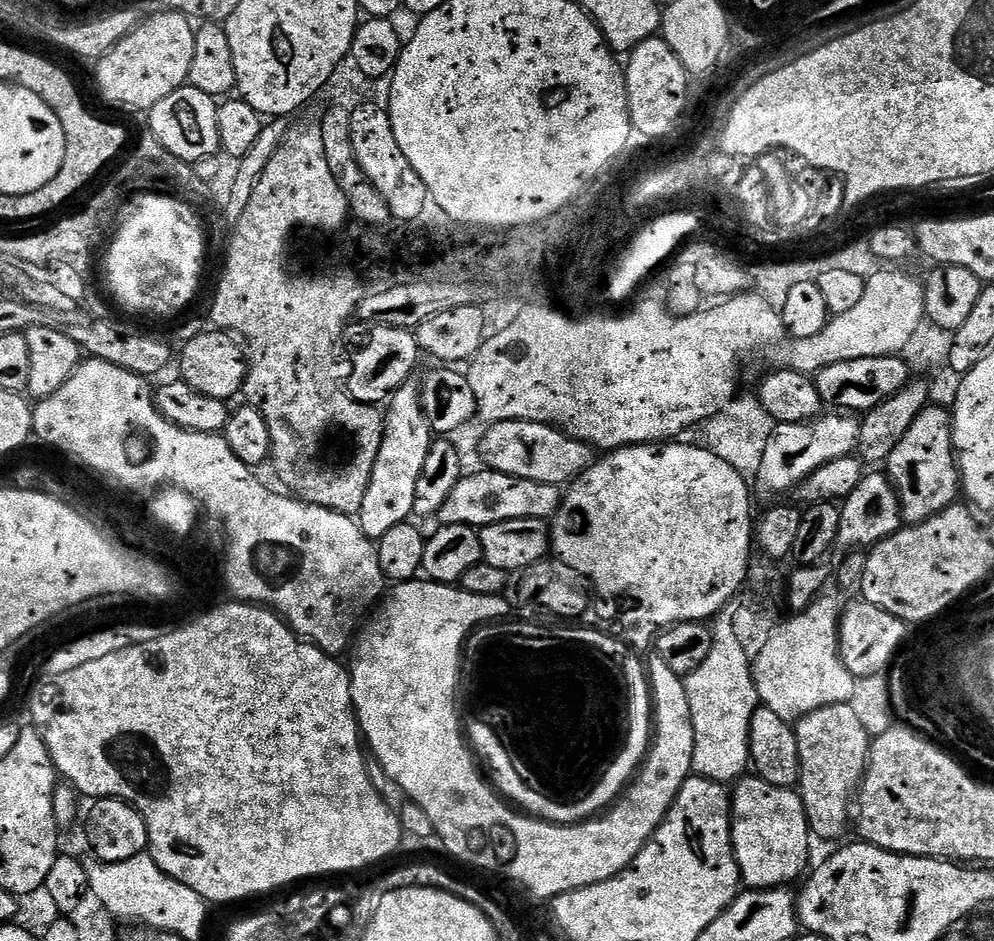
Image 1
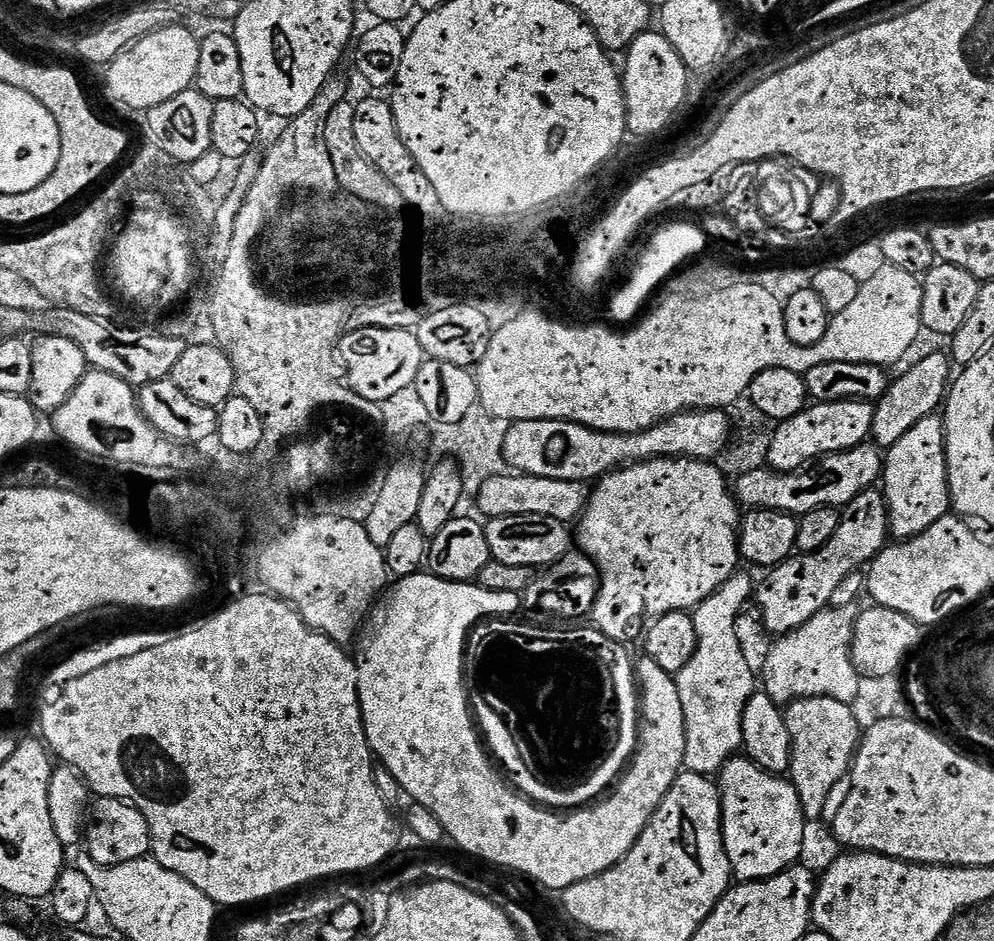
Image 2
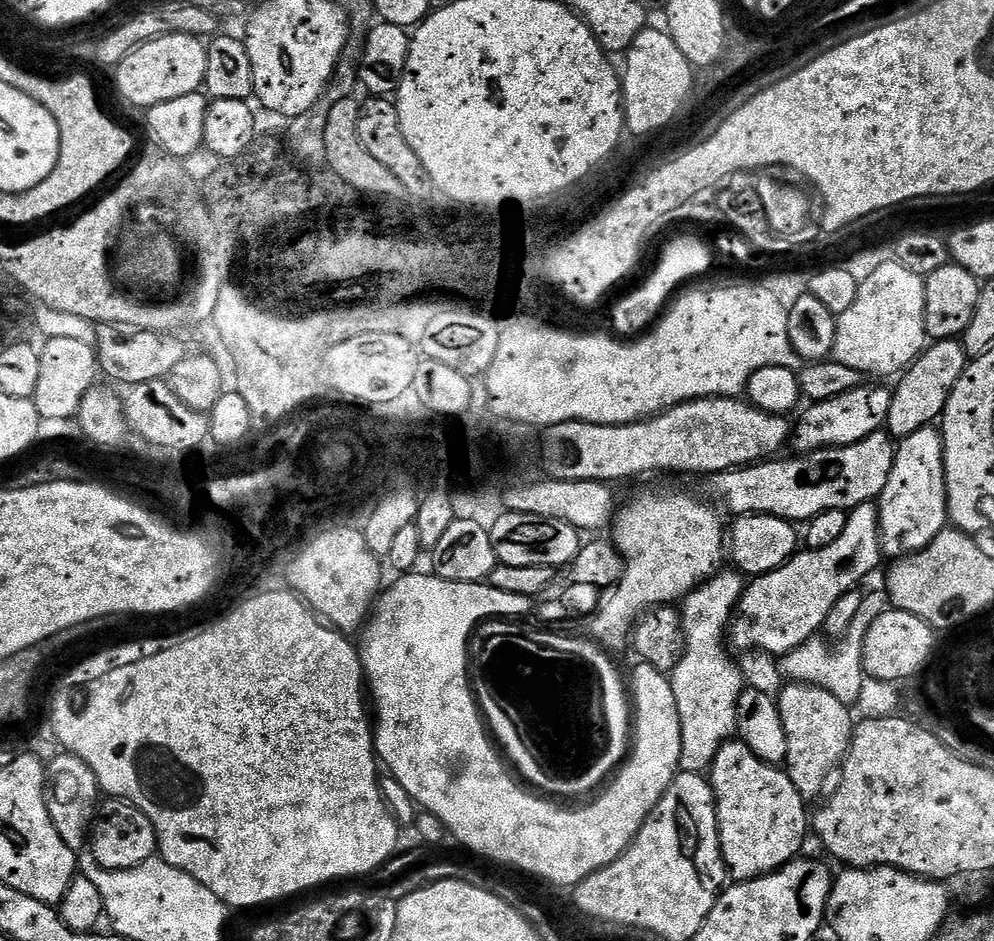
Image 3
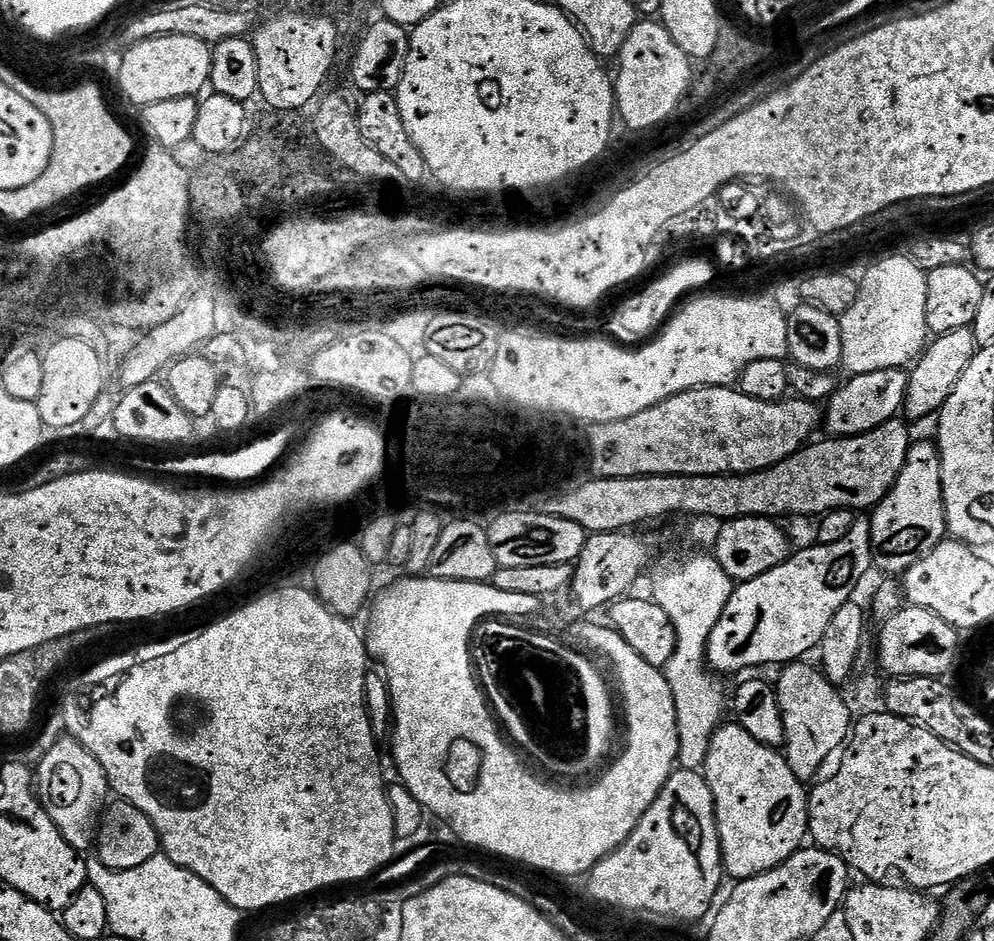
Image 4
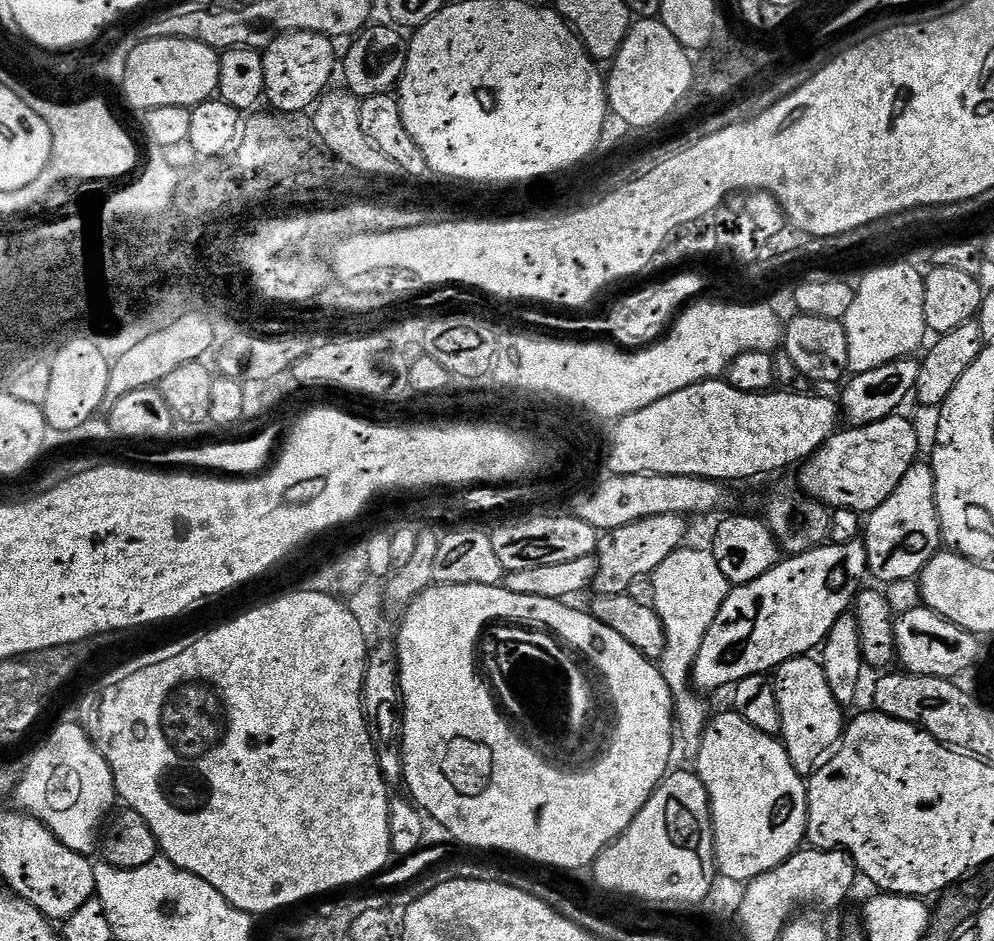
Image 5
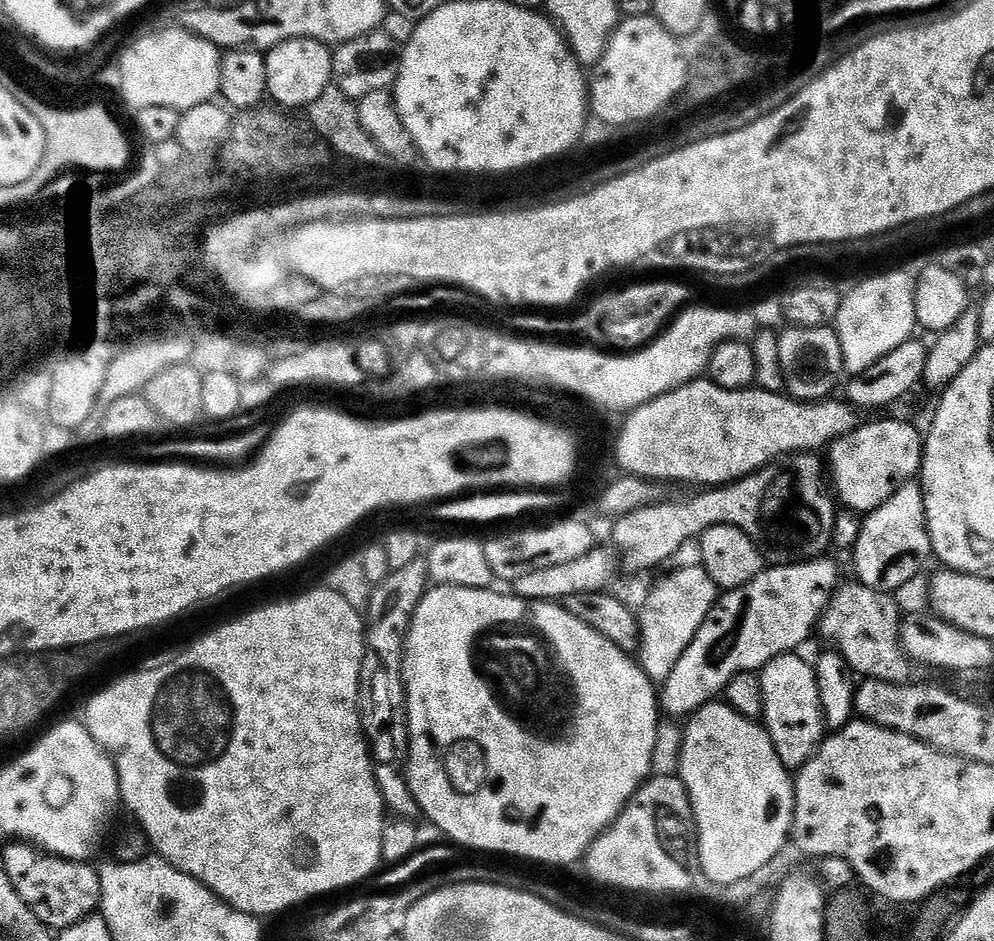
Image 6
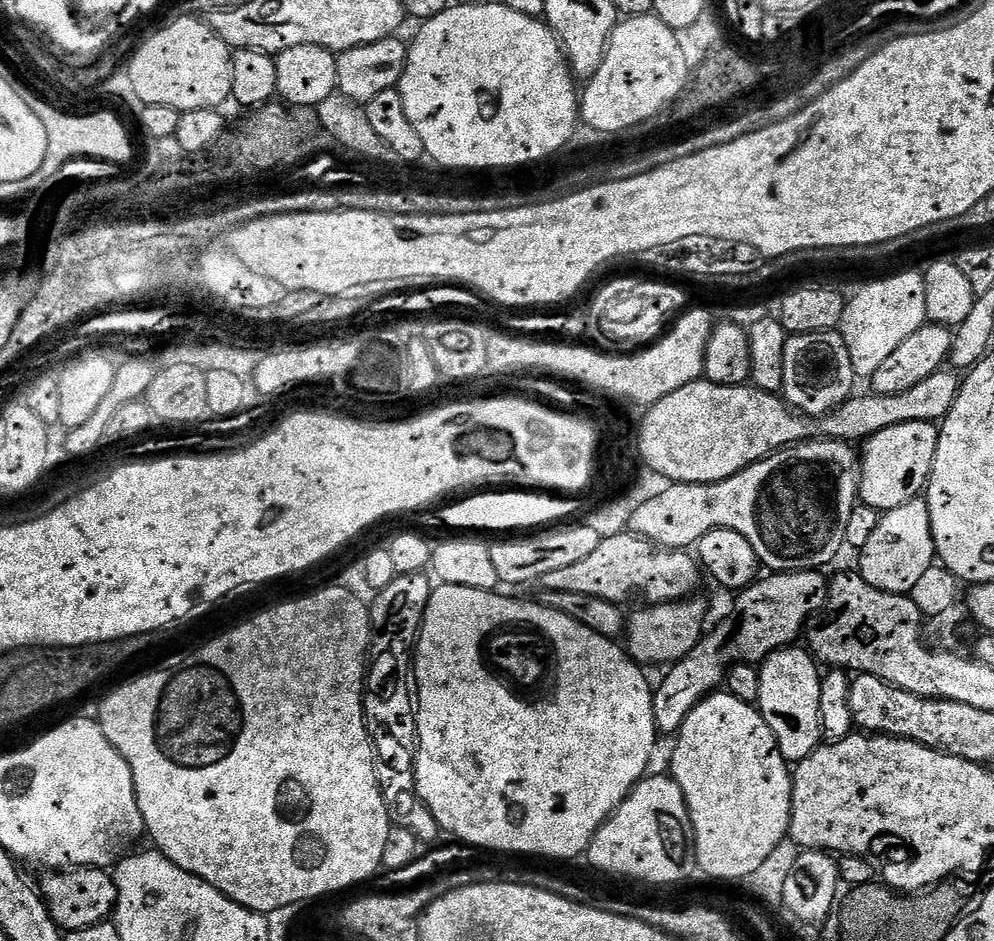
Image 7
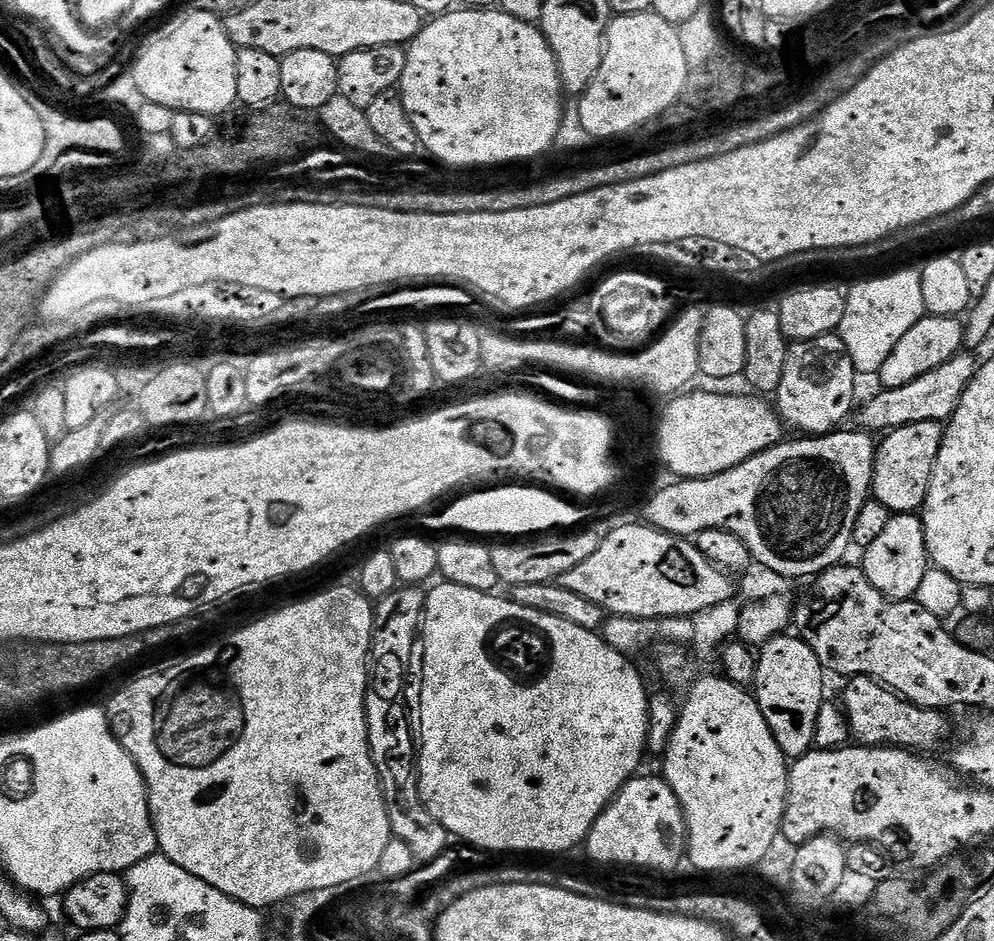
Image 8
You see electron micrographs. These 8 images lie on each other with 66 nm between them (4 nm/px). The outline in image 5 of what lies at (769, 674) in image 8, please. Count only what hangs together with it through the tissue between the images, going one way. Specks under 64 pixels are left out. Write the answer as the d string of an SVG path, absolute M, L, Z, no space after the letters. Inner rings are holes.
M811 655L799 656L775 669L774 689L780 711L779 735L790 762L796 772L811 774L840 743L846 727L846 716L840 713L843 712L841 705L830 694L819 659Z

